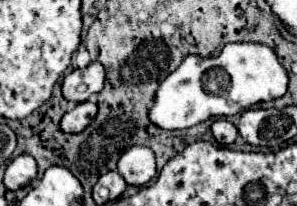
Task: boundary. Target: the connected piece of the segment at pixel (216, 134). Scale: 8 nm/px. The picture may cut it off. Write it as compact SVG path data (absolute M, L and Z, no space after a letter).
M215 120L213 126L211 126L211 130L213 130L213 138L221 146L231 146L235 142L235 138L239 136L237 126L233 122L229 122L229 120Z

